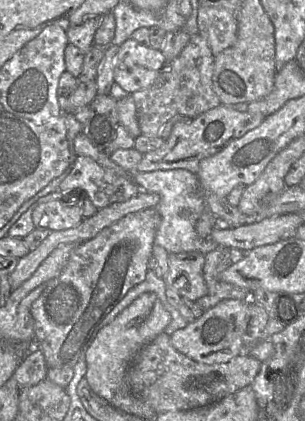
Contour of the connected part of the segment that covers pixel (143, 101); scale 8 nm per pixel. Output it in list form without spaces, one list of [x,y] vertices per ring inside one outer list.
[[[197,33],[190,36],[188,44],[180,54],[166,62],[153,86],[130,94],[136,106],[142,135],[155,137],[172,118],[194,118],[220,105],[212,85],[214,57],[202,35]]]

